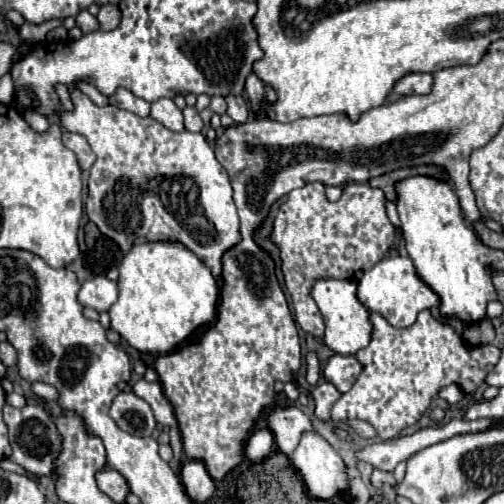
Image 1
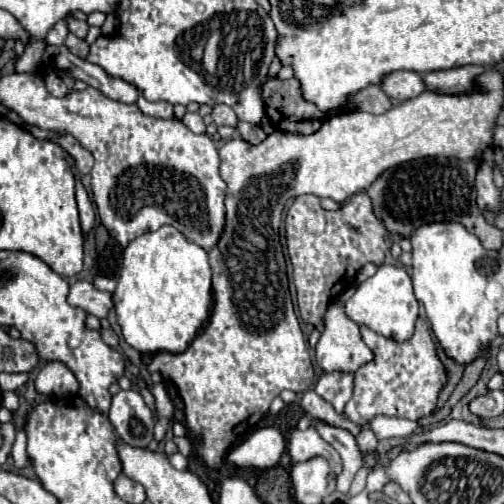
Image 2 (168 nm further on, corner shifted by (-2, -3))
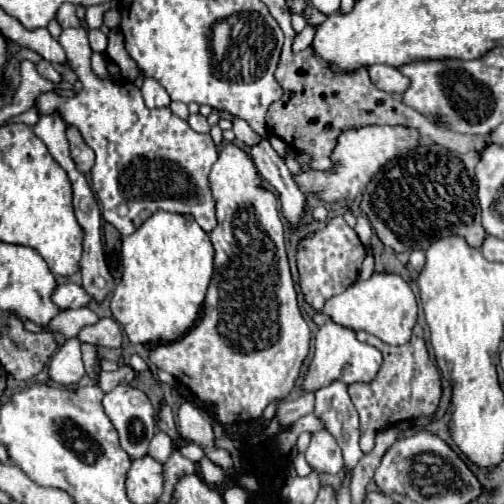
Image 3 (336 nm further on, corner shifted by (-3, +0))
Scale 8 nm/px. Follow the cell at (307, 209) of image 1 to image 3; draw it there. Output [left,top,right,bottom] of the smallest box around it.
[296,216,366,310]

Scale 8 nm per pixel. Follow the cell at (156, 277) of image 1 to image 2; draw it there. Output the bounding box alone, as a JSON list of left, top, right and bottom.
[113,225,211,353]

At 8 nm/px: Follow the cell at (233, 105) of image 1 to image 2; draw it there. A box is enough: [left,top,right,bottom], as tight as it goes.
[237,121,267,145]

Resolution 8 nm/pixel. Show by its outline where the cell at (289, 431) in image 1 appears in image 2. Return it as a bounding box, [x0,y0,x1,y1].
[289,427,341,473]

